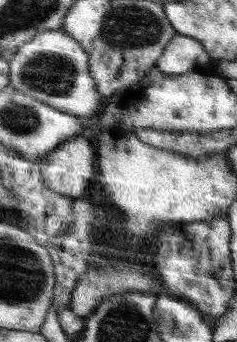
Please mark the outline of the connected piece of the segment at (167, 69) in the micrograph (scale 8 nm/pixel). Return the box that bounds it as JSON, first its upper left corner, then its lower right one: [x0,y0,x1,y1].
[156,35,212,74]

